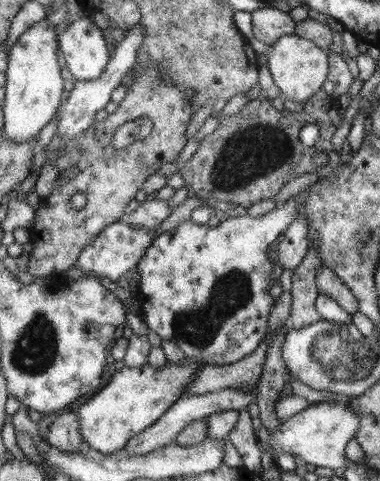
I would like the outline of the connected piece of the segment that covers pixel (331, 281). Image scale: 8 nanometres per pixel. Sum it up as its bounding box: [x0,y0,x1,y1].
[315,265,359,318]

